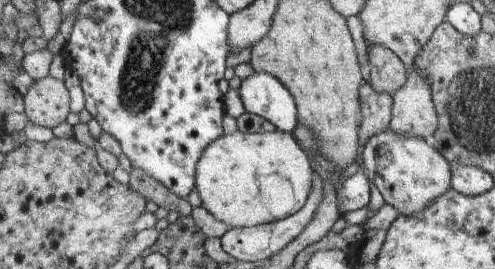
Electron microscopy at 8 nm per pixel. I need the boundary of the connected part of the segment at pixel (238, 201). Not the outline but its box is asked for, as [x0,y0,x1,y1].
[197,128,316,228]

